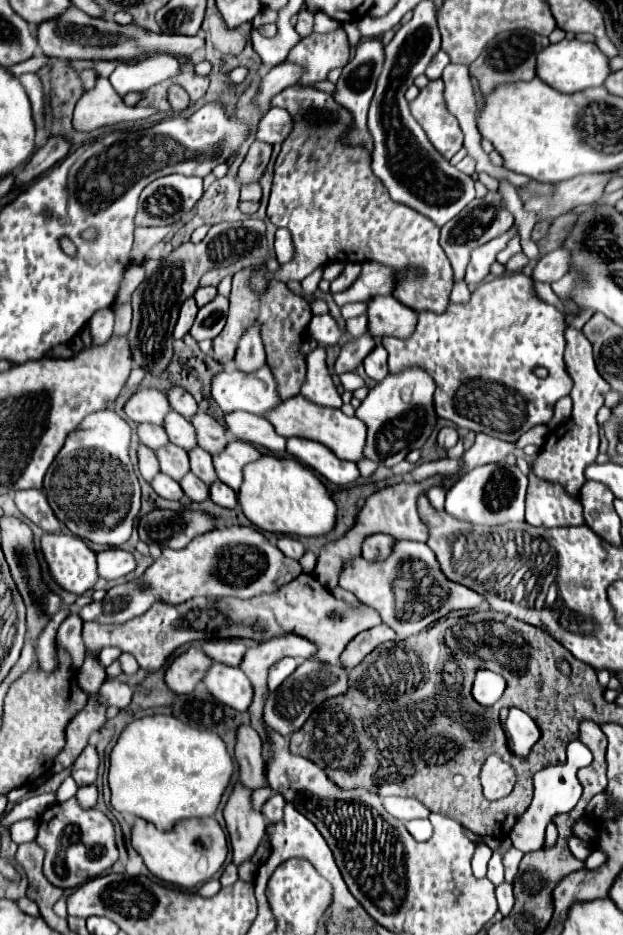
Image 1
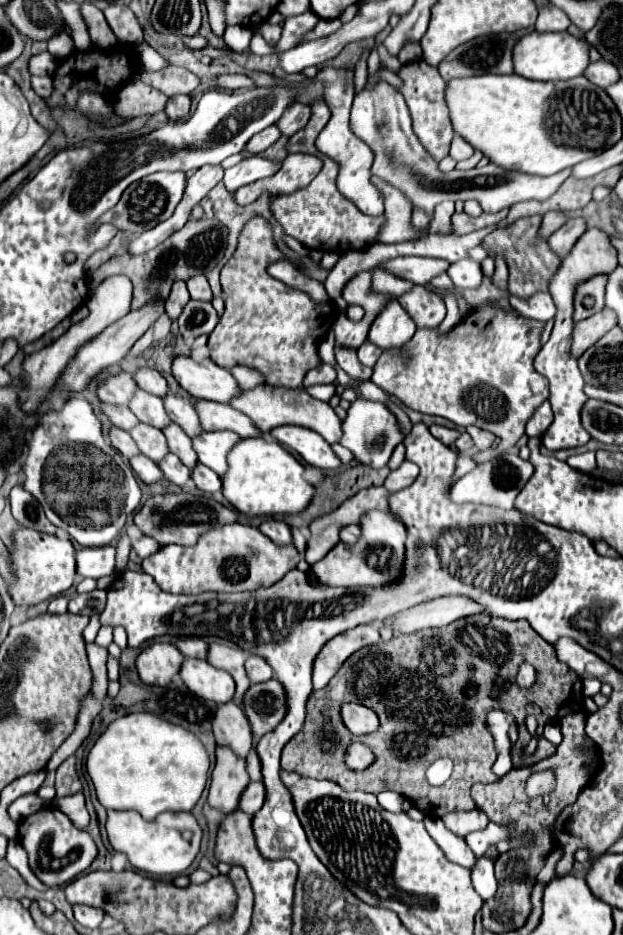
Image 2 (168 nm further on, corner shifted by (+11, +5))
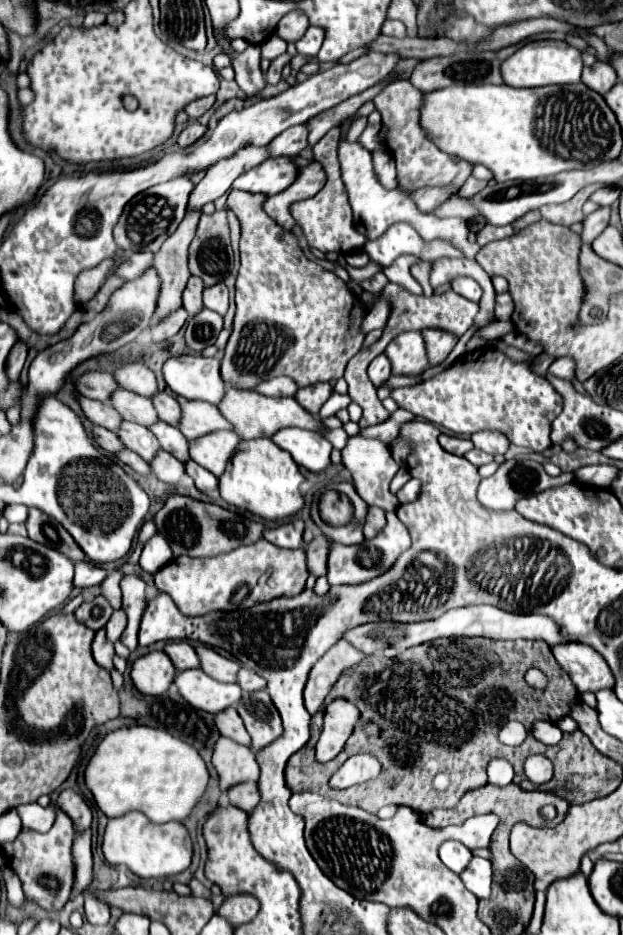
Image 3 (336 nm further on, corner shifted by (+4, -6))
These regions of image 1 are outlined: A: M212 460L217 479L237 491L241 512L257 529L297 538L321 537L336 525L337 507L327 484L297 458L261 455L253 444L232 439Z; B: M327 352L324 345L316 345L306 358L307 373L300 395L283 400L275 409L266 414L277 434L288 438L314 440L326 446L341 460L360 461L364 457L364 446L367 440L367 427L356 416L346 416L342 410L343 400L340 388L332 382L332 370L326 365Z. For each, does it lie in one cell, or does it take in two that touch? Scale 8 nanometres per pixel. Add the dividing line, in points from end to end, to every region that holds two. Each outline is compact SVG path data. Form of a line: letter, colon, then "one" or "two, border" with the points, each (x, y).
A: two, border (260, 454), (242, 469), (242, 481), (237, 490)
B: two, border (300, 394), (317, 404), (339, 409)

